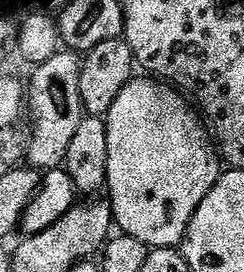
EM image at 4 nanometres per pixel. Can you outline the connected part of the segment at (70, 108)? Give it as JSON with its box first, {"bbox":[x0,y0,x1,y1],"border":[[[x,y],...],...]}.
{"bbox":[26,50,84,170],"border":[[[59,50],[49,60],[35,67],[34,77],[28,80],[28,116],[32,121],[30,147],[26,149],[29,167],[35,170],[61,168],[65,165],[68,145],[84,119],[80,98],[79,53]]]}

